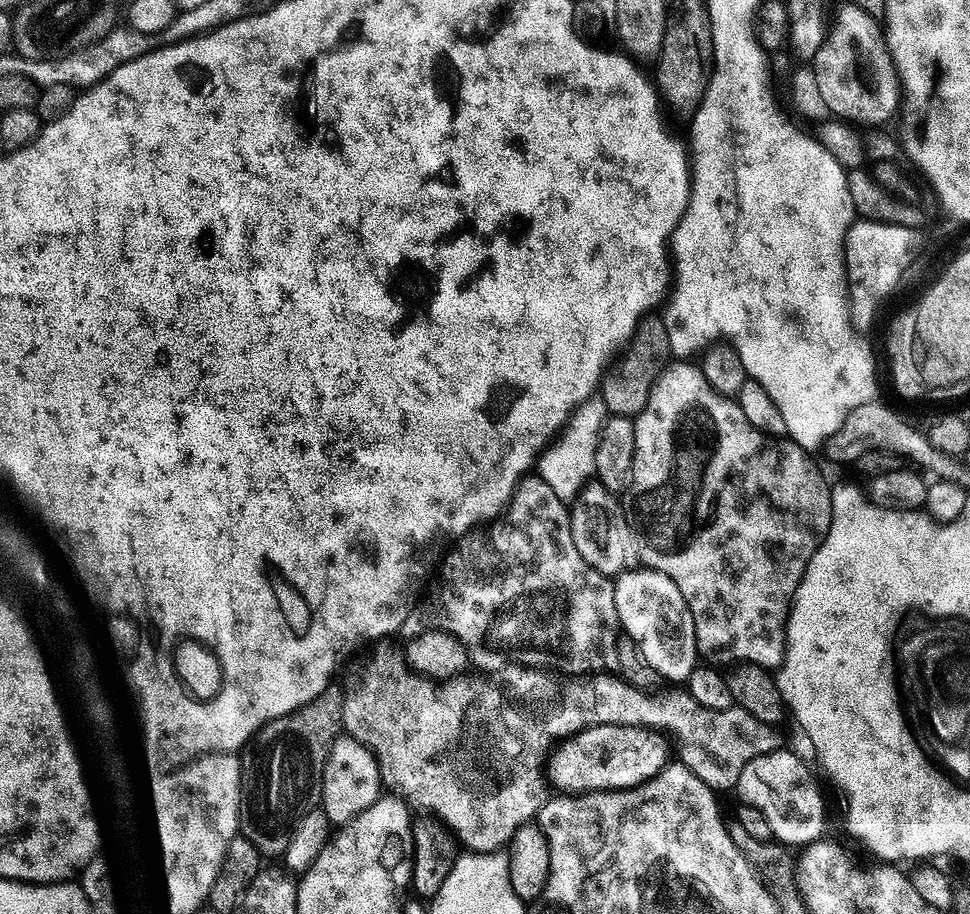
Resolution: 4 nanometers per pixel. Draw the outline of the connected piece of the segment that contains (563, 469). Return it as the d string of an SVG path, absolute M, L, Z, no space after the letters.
M599 395L579 405L568 419L560 435L546 448L538 461L538 474L565 502L571 502L596 475L596 451L598 438L604 429L604 421L609 415L607 406Z

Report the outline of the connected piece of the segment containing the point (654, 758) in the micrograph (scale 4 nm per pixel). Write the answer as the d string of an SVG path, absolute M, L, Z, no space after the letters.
M593 724L591 728L583 728L581 732L574 732L571 736L563 737L563 739L561 739L559 743L557 743L555 747L551 749L550 755L546 760L546 780L547 783L551 785L551 787L553 784L553 786L556 787L555 791L560 794L583 794L586 792L606 792L609 790L619 790L621 788L633 788L634 786L638 786L639 784L641 784L643 780L648 780L651 776L657 776L667 766L667 764L670 763L670 756L668 756L668 744L670 748L670 740L669 737L665 735L665 733L658 732L650 728L639 728L638 726L630 726L629 724Z

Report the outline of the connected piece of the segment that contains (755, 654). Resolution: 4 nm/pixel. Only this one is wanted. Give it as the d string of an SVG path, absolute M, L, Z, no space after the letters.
M672 363L653 382L644 409L634 417L634 462L630 496L636 499L634 527L638 536L640 559L655 572L666 574L666 578L678 586L682 598L686 598L686 606L694 618L696 651L703 659L704 656L708 659L705 661L716 666L732 666L743 662L769 670L779 669L784 663L784 631L788 629L788 612L792 609L792 599L814 550L824 540L832 521L832 490L829 481L824 481L819 466L808 457L811 455L805 449L787 438L773 438L769 433L746 422L746 416L742 414L735 399L727 398L712 388L695 363Z

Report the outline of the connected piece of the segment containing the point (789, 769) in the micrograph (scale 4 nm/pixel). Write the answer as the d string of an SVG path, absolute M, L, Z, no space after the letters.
M777 750L762 754L742 770L734 792L743 803L758 806L766 822L770 822L773 837L785 846L810 845L825 835L824 832L824 796L812 777L812 772L792 752Z

